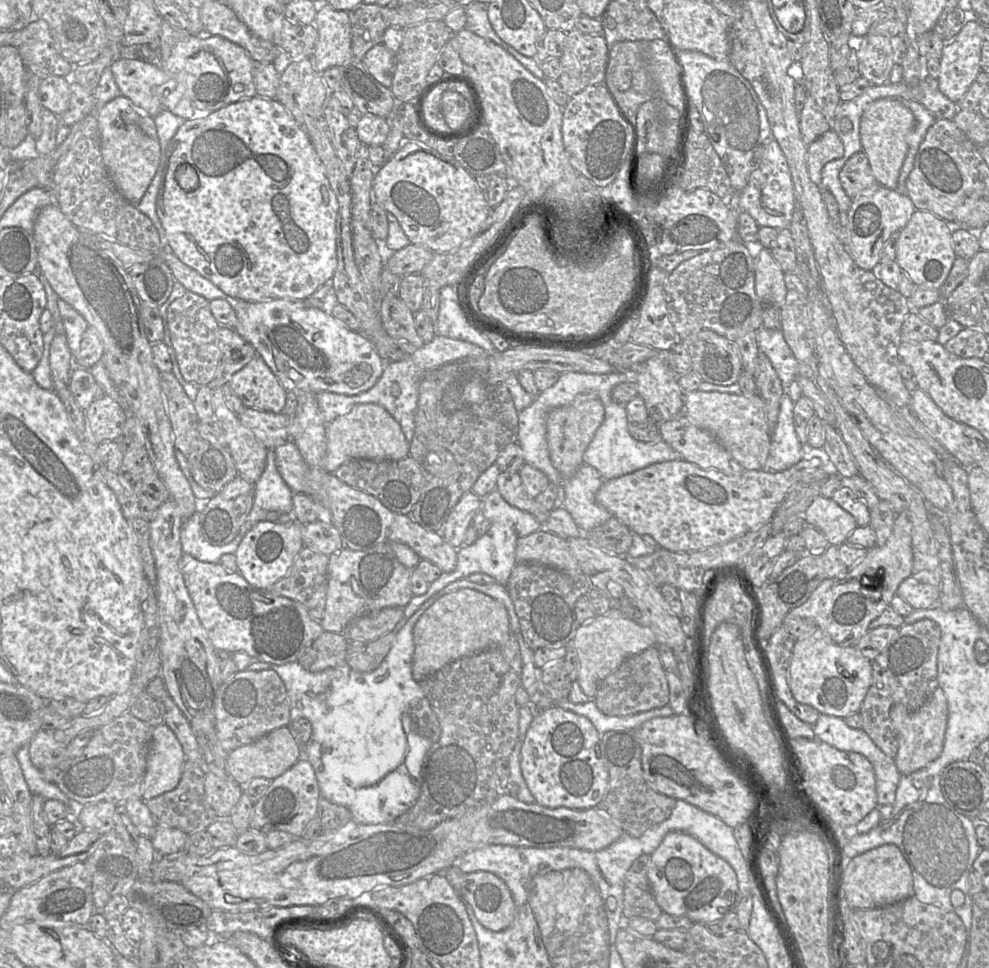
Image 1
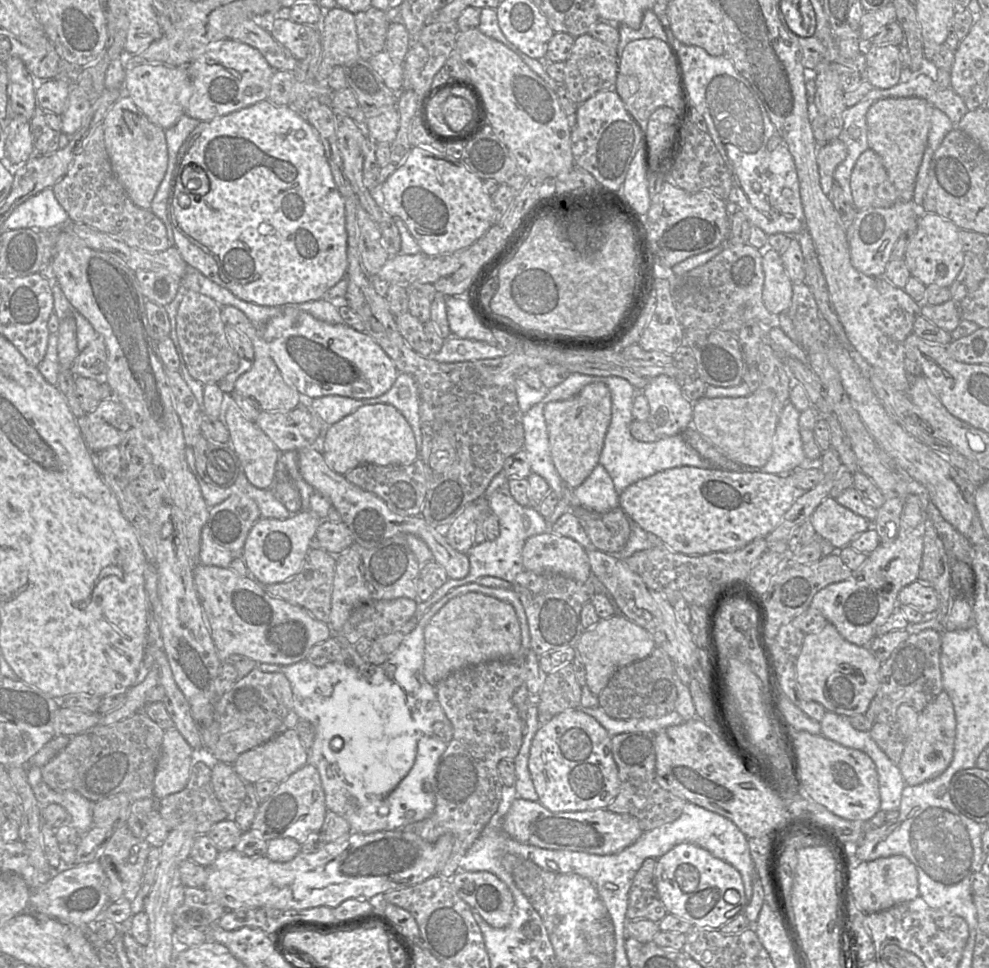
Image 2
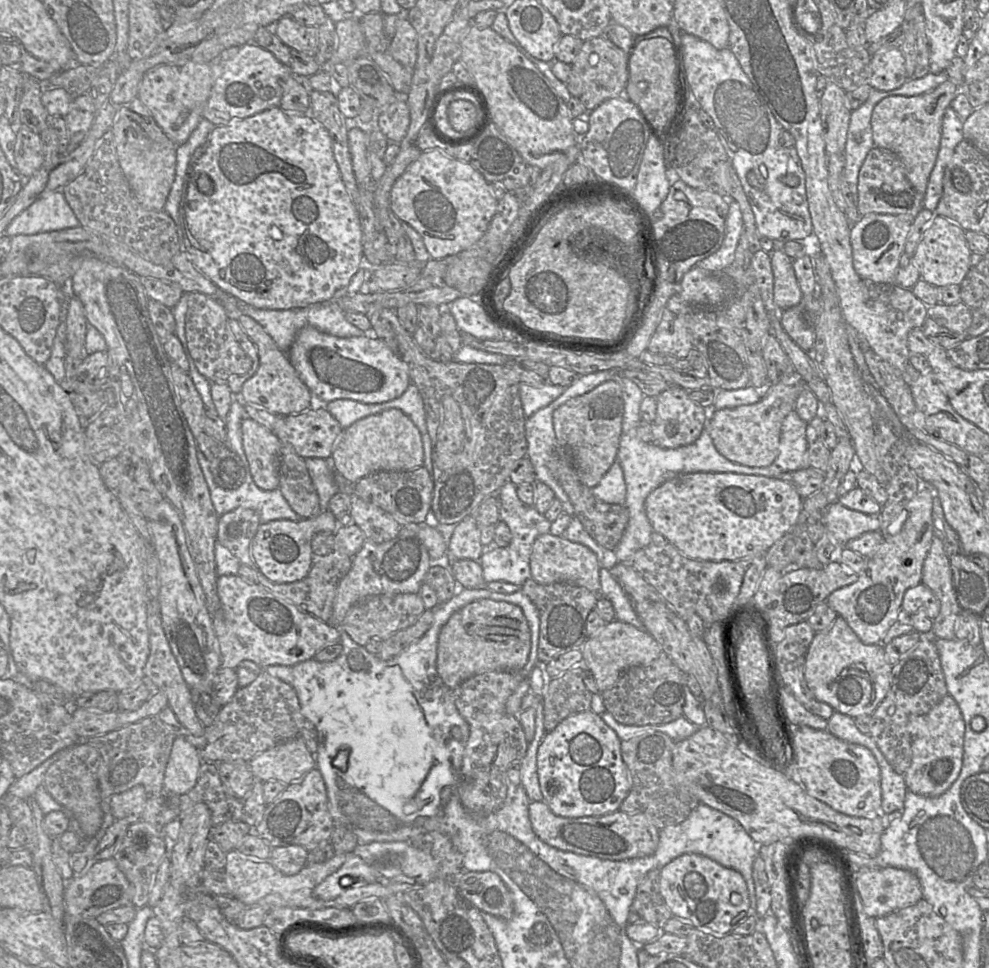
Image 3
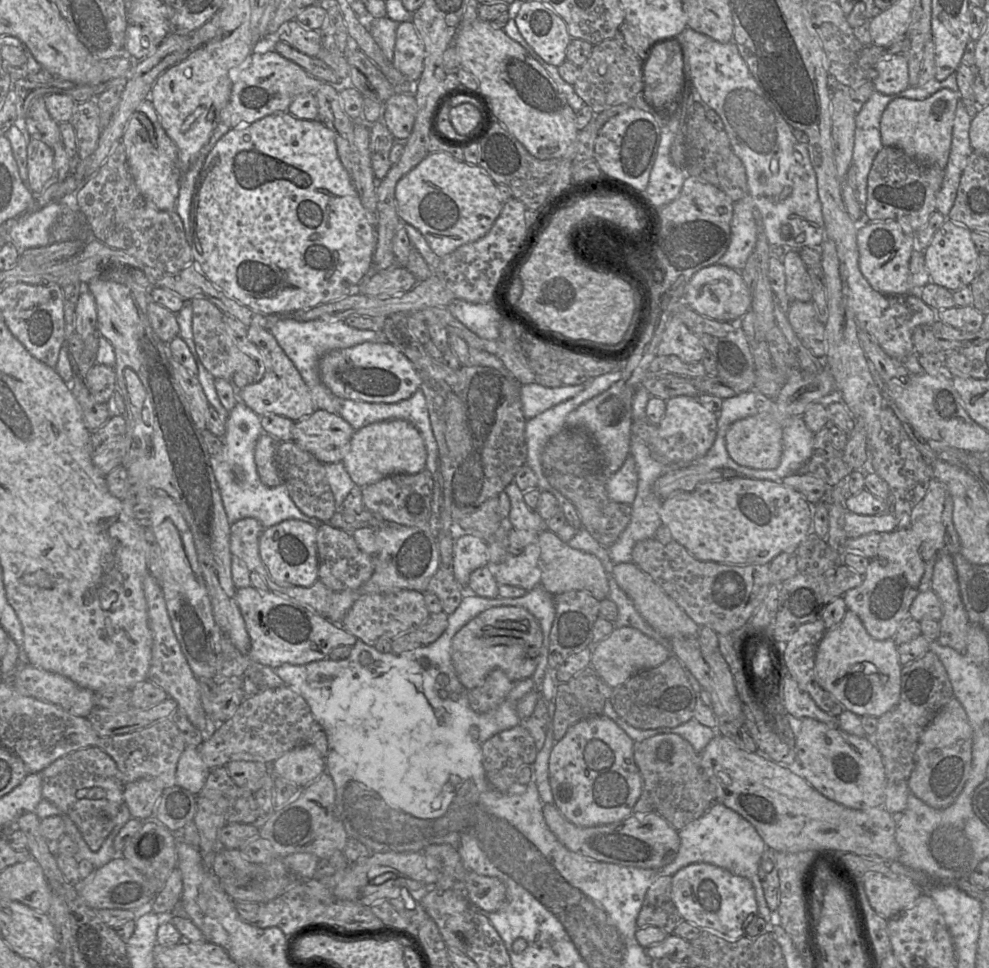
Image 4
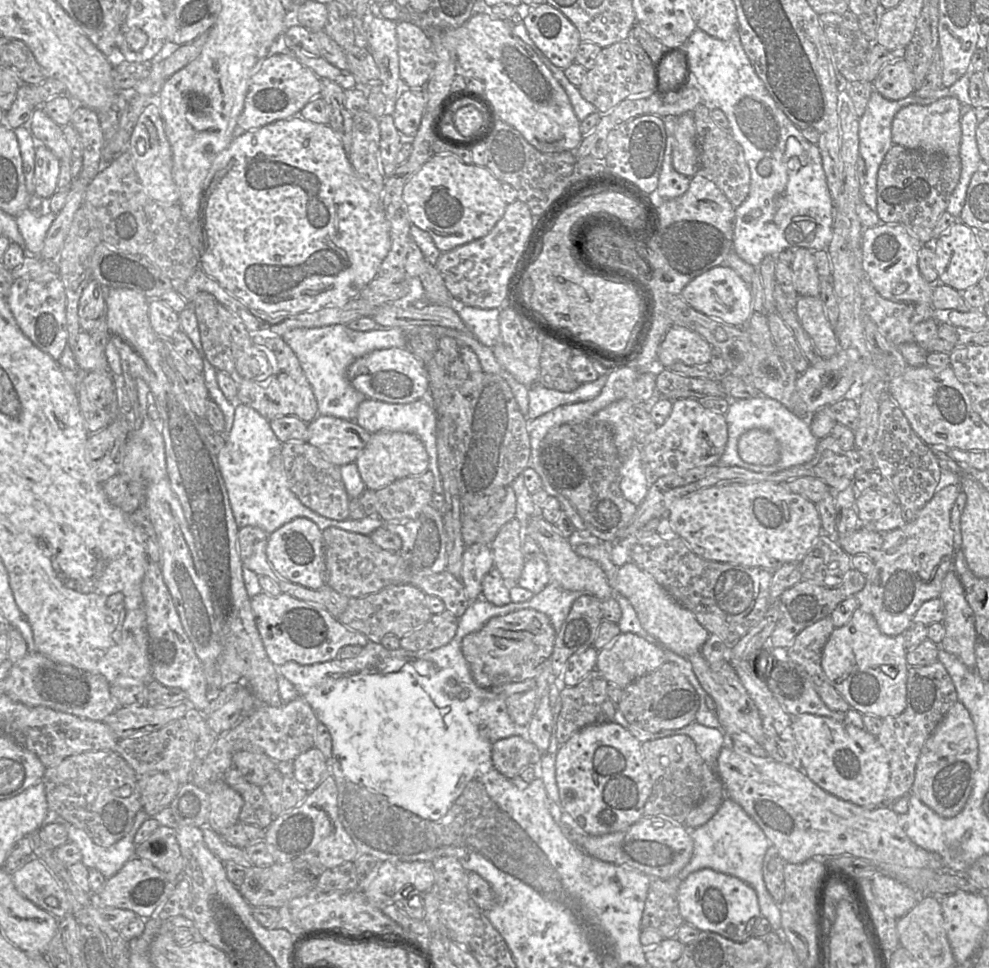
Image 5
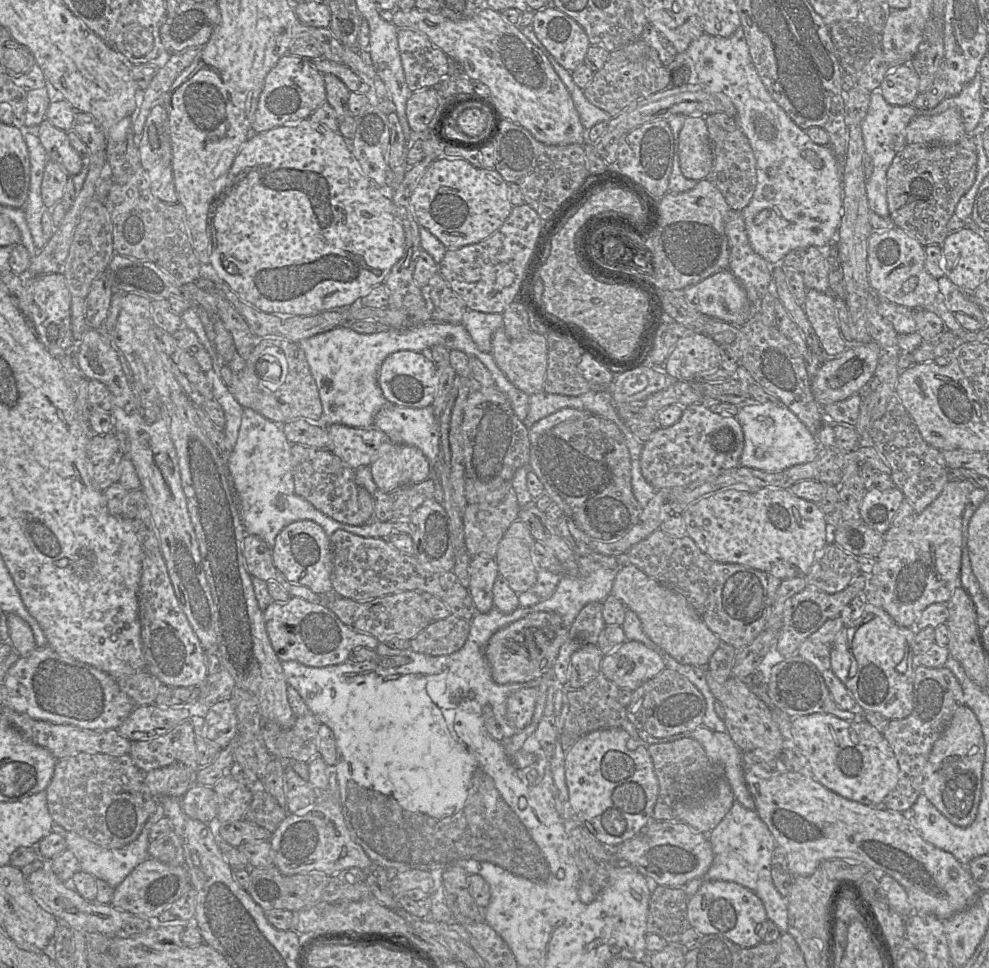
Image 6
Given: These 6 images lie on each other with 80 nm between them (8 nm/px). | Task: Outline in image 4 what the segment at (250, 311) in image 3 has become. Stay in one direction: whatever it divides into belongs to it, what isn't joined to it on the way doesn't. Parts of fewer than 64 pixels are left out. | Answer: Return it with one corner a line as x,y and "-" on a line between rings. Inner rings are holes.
280,316
269,331
300,372
310,390
316,409
326,410
334,414
339,414
345,399
334,395
322,382
318,371
320,358
330,351
349,348
364,342
388,342
381,330
360,330
349,326
345,321
323,319
299,321
287,316

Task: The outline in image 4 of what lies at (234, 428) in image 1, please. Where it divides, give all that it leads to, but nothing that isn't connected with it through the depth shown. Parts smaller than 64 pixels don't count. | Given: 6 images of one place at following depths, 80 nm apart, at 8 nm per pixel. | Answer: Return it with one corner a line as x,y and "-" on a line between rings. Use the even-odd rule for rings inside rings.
263,433
255,446
255,463
263,484
275,487
282,483
276,452
281,441
268,433

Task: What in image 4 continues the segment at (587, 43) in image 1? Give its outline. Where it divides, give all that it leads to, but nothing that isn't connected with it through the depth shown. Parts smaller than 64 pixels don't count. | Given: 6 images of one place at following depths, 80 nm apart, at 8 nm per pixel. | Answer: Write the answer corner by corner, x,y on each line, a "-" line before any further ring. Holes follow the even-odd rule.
620,33
614,38
603,40
593,46
590,57
579,67
578,77
572,85
577,95
595,114
619,104
633,104
634,99
642,95
644,89
642,58
623,40

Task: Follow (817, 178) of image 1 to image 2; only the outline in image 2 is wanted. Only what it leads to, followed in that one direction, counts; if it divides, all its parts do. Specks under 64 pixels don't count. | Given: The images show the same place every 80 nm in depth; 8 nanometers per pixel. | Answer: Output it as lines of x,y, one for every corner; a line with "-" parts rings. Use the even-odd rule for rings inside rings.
840,139
819,144
817,150
817,163
820,175
820,183
825,194
829,191
838,198
842,198
842,190
834,179
834,172
847,156
847,148

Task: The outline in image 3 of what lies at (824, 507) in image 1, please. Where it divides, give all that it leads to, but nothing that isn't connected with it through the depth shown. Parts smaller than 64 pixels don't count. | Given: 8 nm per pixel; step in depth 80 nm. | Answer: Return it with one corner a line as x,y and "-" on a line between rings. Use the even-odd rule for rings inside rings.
835,501
823,514
825,530
832,534
840,546
872,531
879,531
880,517
849,509

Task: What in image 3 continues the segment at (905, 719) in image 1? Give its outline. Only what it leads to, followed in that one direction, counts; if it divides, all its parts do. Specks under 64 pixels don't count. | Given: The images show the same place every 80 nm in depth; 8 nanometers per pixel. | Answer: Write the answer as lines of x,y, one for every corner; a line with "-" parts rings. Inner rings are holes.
949,694
928,713
910,716
912,760
904,774
908,791
937,797
945,793
958,778
964,754
965,721
956,700

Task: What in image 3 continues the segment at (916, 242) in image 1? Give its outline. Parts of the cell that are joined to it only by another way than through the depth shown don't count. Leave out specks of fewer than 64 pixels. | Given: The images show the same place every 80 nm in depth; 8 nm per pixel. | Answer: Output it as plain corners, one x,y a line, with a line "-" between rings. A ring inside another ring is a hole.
939,215
933,217
912,255
922,280
935,287
961,284
969,271
972,254
965,233
964,229
949,219

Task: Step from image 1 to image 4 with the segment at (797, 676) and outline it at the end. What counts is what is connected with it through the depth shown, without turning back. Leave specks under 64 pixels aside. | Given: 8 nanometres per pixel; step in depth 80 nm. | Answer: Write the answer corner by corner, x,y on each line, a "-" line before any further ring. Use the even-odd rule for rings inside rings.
847,611
842,621
827,629
815,655
814,674
819,685
843,706
858,716
880,717
899,701
901,669
897,644
892,639
876,640
863,626
860,618

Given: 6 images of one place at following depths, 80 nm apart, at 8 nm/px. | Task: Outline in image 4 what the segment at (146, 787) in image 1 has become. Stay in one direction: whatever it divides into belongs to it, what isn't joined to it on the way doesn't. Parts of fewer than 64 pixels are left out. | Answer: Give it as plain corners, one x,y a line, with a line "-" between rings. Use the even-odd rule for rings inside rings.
187,746
177,764
176,785
197,795
205,785
210,770
197,748

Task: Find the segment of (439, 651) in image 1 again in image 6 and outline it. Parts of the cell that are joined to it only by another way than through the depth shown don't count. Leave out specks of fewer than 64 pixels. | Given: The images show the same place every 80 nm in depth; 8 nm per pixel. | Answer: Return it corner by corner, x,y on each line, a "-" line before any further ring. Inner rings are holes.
548,612
529,613
499,629
484,648
493,680
498,684
513,684
540,679
553,668
568,631
560,615

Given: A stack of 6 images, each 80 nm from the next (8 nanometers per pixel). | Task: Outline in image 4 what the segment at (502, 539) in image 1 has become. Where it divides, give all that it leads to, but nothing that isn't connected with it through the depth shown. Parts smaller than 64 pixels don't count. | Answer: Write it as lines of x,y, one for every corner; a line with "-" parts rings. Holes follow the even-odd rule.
514,481
510,482
504,491
510,499
511,506
507,520
513,529
537,536
548,530
546,521
540,517
536,510
530,509
526,505
523,492
-
530,543
521,554
508,554
503,561
488,562
486,567
499,585
516,586
531,591
540,584
541,580
539,555
538,543

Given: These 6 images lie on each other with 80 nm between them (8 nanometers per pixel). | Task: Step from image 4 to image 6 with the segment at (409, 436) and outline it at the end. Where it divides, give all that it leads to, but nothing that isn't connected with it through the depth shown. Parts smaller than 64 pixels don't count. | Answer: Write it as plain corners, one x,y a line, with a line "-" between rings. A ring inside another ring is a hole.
385,443
377,459
368,466
378,490
387,493
400,486
429,478
429,462
418,448
398,443

